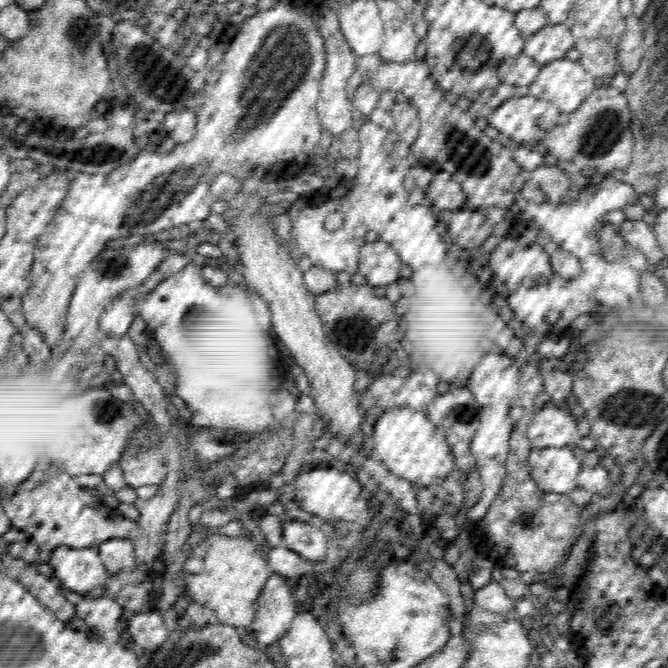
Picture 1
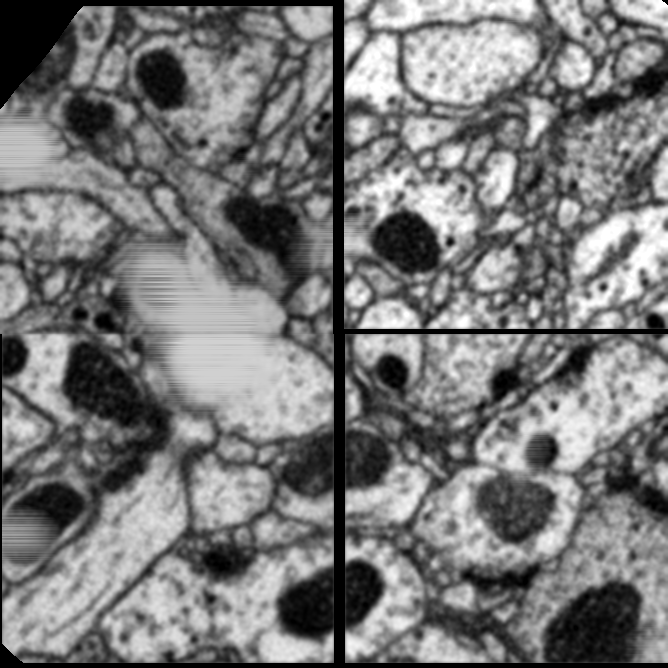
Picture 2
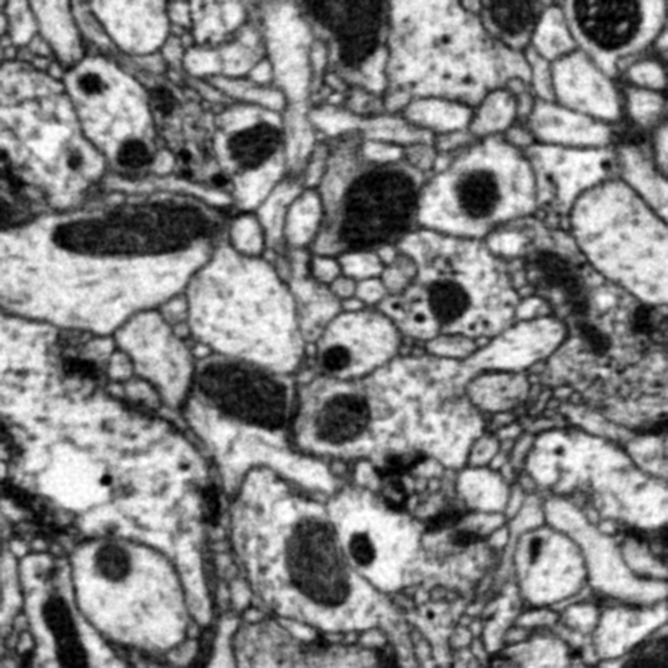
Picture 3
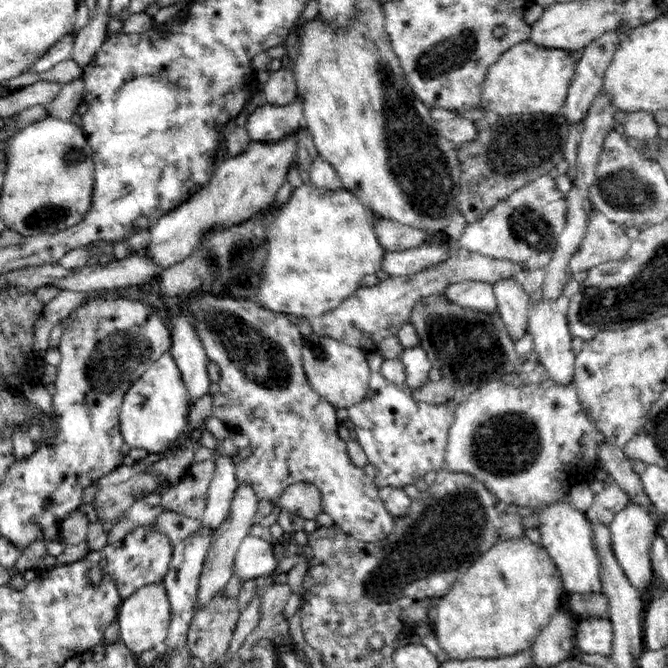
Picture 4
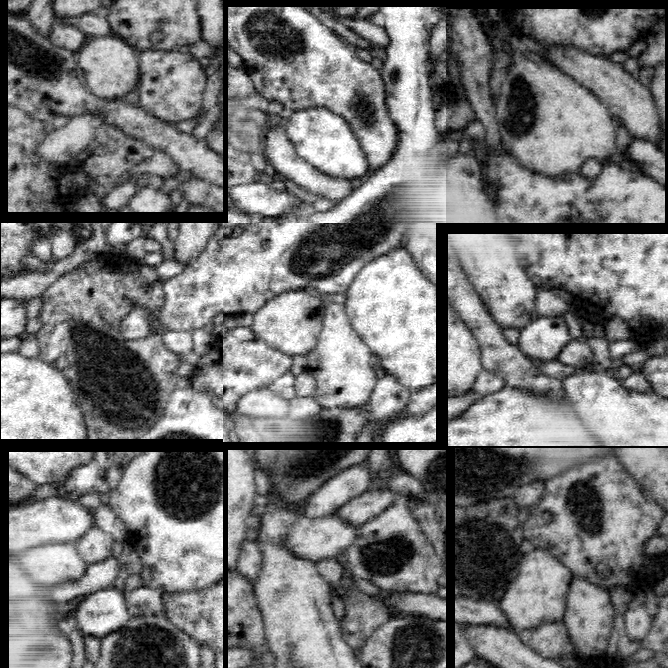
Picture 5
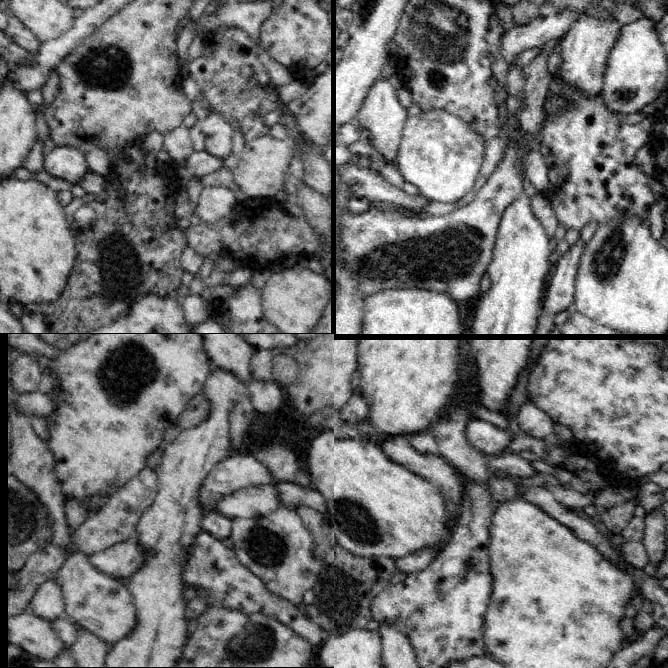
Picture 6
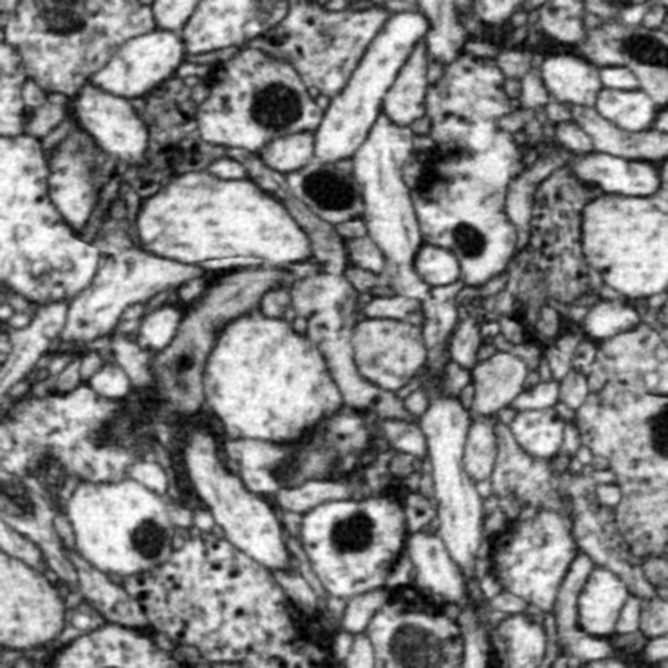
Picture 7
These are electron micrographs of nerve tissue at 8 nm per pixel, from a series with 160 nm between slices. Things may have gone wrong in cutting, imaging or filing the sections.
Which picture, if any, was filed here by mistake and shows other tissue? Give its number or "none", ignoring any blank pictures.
1

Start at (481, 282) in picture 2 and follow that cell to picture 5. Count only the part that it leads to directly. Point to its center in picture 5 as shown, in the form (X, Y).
(195, 228)

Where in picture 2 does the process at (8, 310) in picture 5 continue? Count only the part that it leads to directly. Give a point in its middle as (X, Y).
(573, 68)

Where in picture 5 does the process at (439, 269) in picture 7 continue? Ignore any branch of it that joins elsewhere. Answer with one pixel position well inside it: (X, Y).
(260, 402)

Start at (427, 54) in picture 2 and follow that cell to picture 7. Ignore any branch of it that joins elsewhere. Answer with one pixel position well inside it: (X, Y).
(638, 250)

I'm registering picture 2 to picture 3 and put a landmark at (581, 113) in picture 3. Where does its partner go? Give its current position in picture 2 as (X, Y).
(356, 8)

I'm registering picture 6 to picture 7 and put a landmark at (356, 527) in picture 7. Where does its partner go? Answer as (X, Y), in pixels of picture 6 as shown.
(428, 166)

